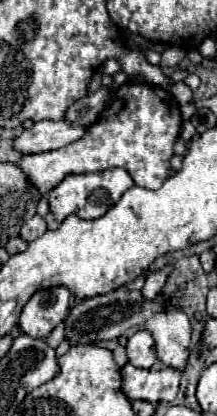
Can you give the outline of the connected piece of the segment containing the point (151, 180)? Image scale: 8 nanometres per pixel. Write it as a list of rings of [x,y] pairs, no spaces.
[[[127,84],[129,86],[121,86],[113,92],[109,106],[89,128],[87,136],[67,144],[65,148],[41,154],[25,154],[21,158],[17,166],[41,194],[53,190],[67,174],[103,172],[115,166],[127,170],[137,186],[149,190],[157,190],[167,180],[173,144],[181,130],[179,104],[165,88],[161,90],[153,84]]]

